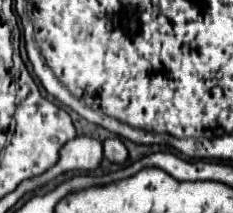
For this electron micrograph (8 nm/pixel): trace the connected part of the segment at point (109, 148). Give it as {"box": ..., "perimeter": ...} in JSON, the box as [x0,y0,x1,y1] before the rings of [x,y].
{"box":[104,137,128,164],"perimeter":[[[113,137],[104,142],[104,156],[114,164],[124,164],[128,160],[128,150],[120,138]]]}

